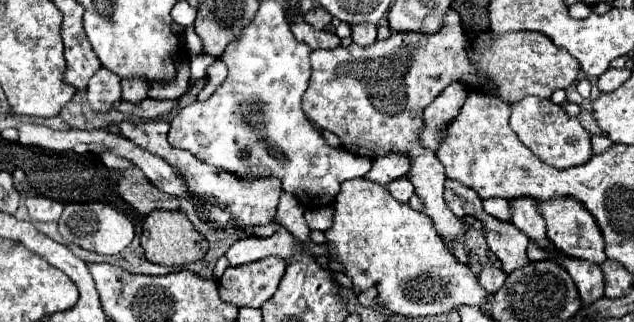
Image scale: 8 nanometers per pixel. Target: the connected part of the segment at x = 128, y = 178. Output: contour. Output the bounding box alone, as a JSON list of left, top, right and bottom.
[117,168,179,214]

